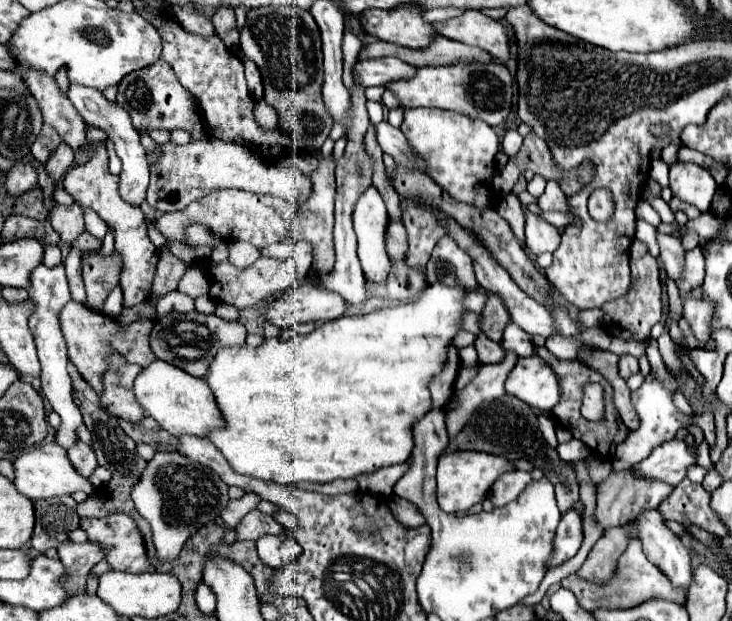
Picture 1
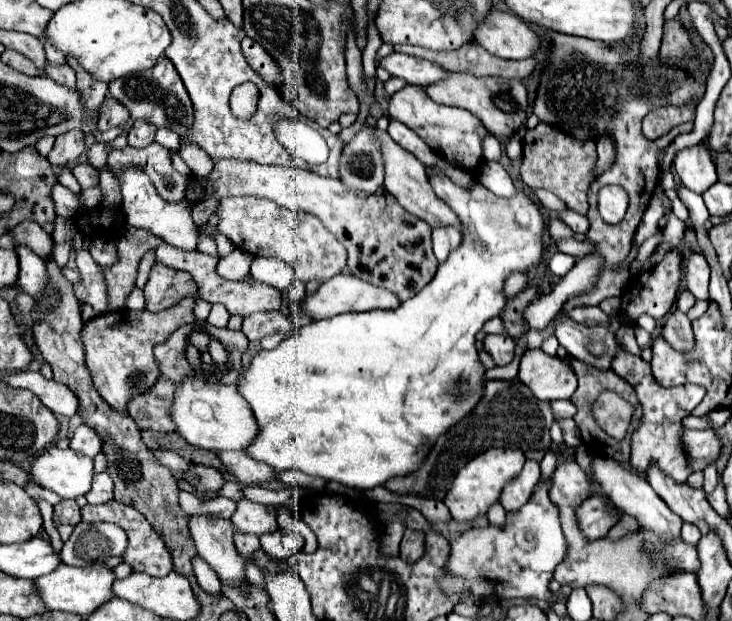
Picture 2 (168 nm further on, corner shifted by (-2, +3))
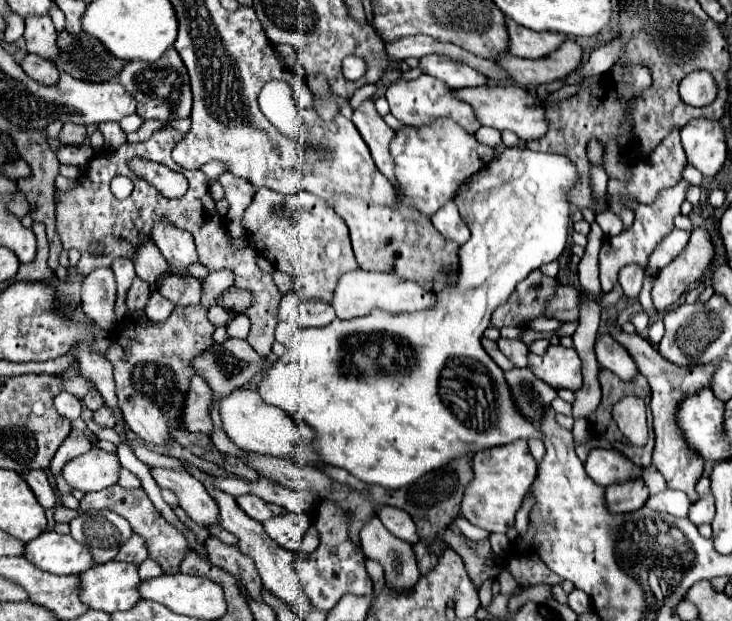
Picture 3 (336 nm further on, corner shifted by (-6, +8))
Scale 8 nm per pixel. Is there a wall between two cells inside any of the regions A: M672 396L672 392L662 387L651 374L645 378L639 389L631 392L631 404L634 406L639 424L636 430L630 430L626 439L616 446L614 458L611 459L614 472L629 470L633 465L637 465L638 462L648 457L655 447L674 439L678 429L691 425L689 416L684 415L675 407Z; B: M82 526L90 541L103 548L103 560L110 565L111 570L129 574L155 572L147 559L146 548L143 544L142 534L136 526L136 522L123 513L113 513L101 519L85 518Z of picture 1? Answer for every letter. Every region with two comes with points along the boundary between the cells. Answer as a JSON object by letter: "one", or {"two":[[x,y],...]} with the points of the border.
{"A":"one","B":"one"}

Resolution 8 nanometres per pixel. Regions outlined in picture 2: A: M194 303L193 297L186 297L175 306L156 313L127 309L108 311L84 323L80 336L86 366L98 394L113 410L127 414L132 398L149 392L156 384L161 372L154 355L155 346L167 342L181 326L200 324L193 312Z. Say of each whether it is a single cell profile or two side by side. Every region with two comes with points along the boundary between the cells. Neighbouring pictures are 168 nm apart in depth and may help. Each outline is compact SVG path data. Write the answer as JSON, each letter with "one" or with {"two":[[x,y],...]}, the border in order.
{"A":"one"}

